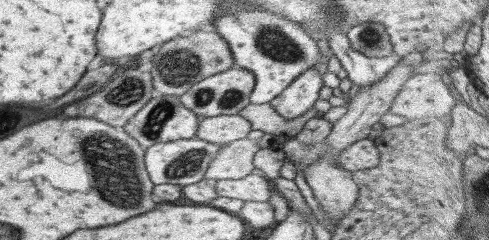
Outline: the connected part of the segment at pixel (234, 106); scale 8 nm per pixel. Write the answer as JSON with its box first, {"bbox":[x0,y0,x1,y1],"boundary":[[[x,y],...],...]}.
{"bbox":[180,66,255,118],"boundary":[[[234,66],[232,69],[224,72],[213,74],[208,78],[203,78],[200,82],[193,84],[182,95],[180,102],[192,110],[197,116],[205,116],[210,118],[220,115],[234,115],[246,108],[250,102],[250,95],[255,87],[255,76],[249,70]]]}

